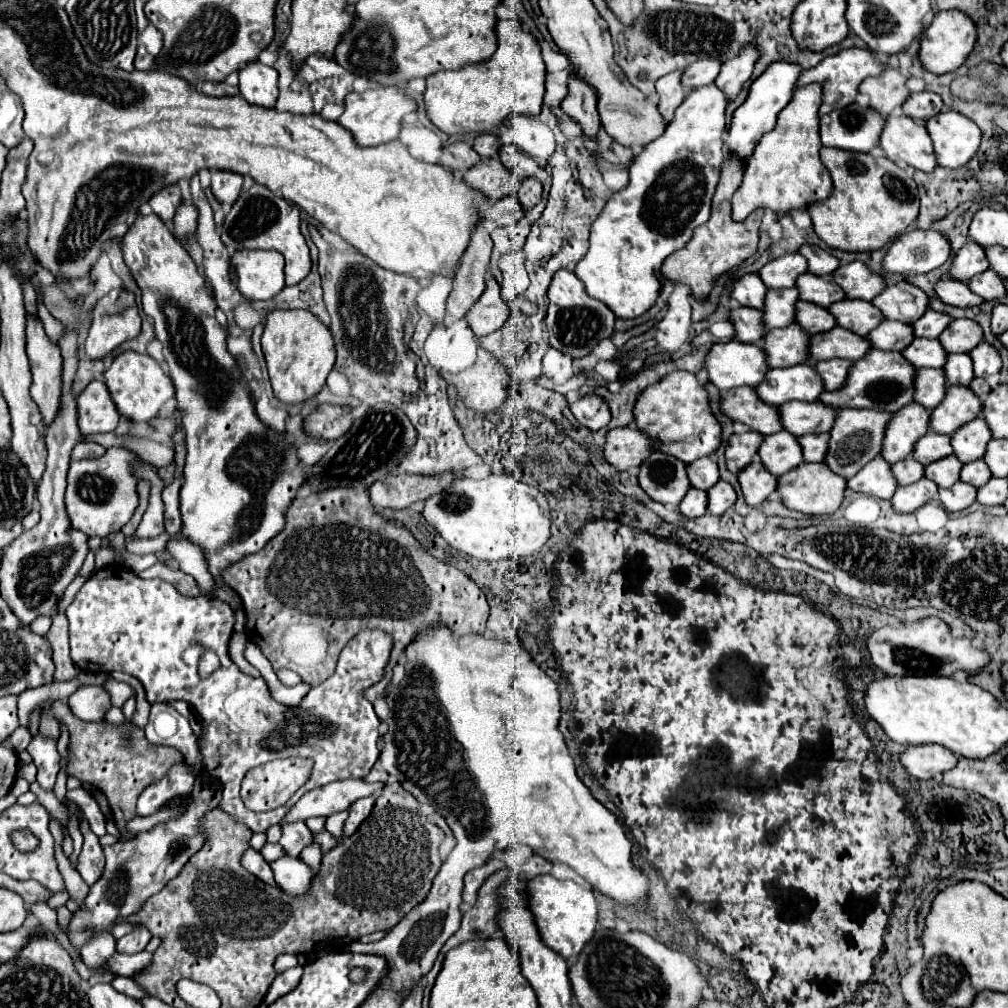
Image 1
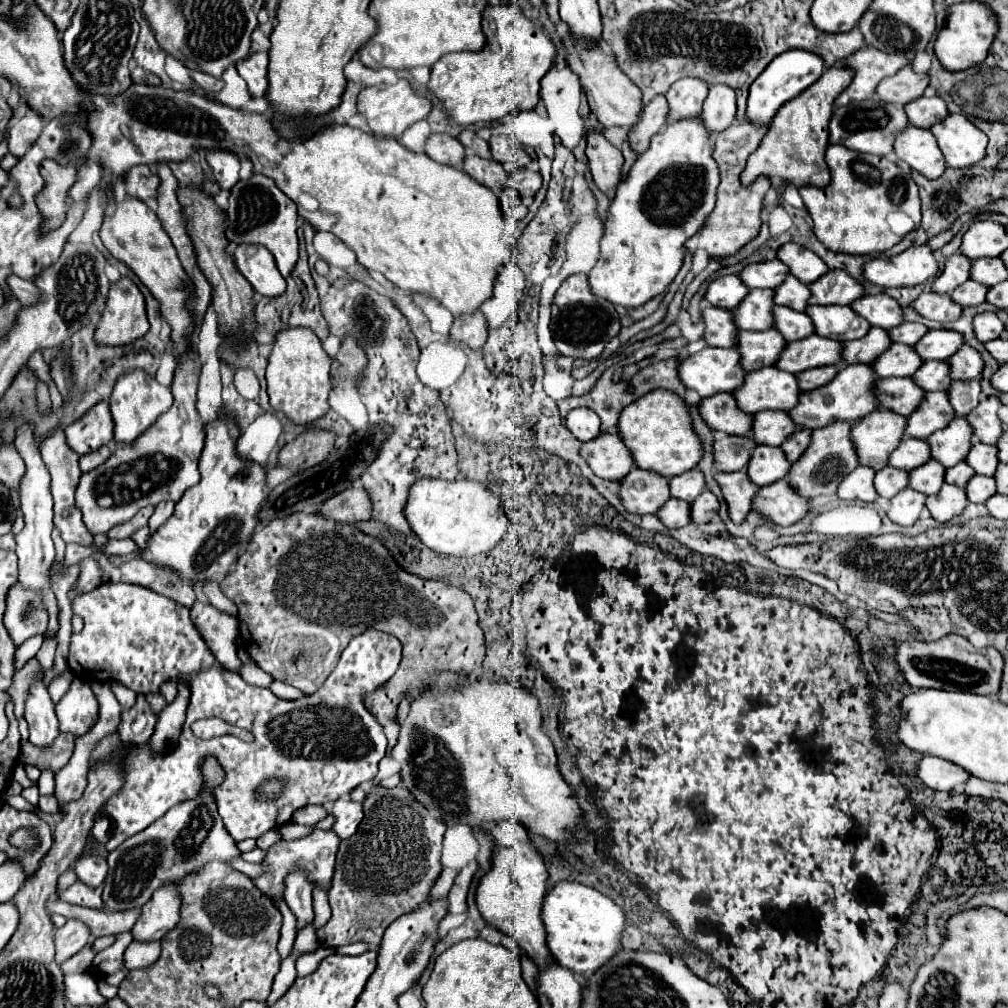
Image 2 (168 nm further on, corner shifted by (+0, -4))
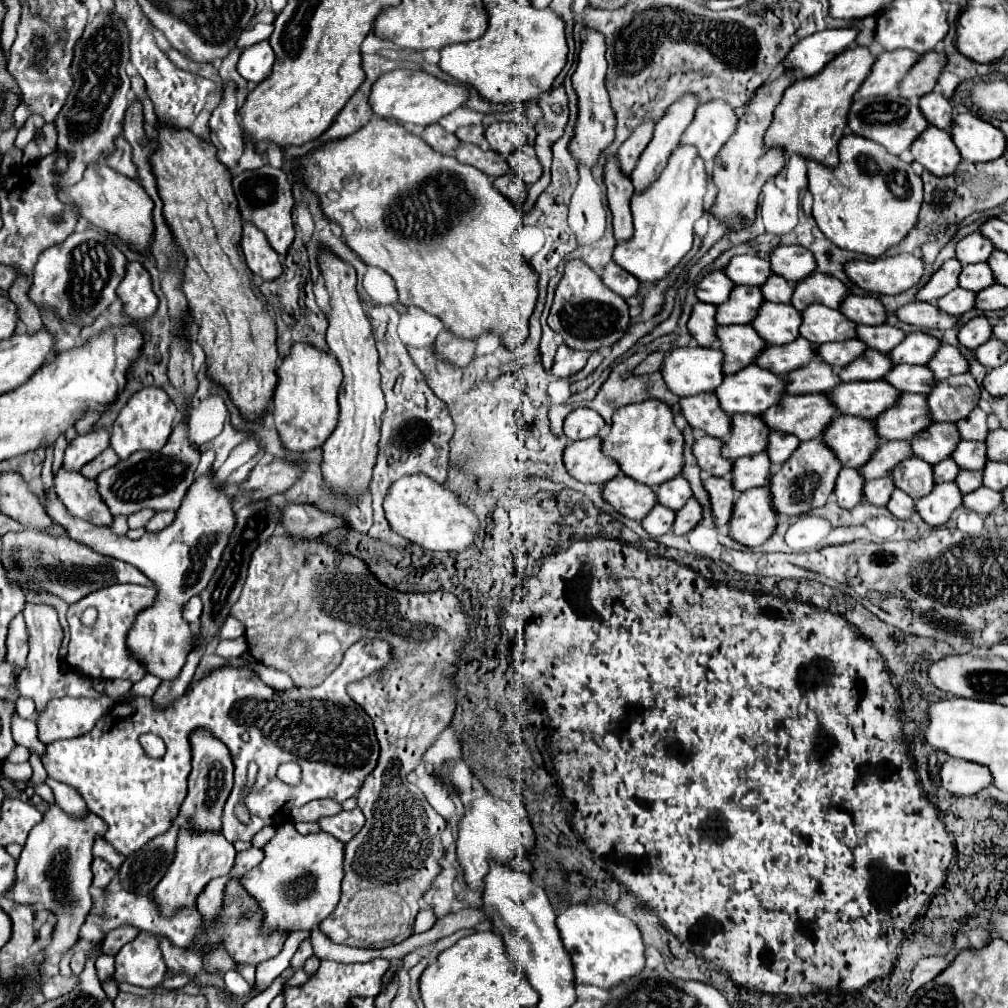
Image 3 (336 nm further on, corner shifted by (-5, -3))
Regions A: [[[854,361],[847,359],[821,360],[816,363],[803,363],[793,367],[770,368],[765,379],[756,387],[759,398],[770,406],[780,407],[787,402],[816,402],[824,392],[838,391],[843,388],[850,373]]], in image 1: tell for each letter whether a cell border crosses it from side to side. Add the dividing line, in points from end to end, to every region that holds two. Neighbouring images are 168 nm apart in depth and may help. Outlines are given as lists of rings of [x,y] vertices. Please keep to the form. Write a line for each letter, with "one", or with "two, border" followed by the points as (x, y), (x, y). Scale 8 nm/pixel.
A: two, border (813, 363), (814, 369), (823, 380), (826, 391)

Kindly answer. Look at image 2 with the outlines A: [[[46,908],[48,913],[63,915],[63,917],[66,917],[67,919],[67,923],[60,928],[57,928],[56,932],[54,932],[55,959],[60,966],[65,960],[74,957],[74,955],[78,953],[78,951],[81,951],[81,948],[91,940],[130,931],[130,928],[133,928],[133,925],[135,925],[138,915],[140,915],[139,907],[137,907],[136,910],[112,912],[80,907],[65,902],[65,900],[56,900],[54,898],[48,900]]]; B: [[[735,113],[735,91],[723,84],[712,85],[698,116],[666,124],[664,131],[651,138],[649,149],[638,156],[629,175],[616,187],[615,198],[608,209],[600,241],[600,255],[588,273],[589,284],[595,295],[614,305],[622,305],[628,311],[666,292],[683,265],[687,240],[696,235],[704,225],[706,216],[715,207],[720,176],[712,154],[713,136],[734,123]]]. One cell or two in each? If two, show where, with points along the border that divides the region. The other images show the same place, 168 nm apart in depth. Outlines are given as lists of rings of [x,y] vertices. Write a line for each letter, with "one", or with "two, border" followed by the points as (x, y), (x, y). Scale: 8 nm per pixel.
A: two, border (67, 920), (71, 918), (80, 920), (88, 929), (91, 939)
B: two, border (698, 116), (697, 120), (712, 137)

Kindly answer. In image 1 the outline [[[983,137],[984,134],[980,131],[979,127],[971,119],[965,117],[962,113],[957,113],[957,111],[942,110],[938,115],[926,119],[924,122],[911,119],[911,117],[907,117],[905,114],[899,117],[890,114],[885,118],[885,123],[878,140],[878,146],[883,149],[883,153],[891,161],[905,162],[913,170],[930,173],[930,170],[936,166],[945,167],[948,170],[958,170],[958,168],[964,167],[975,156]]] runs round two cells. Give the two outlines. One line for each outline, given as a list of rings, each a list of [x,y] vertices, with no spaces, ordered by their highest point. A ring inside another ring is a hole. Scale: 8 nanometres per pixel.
[[[942,110],[924,121],[937,166],[958,170],[978,151],[984,134],[971,119],[952,110]]]
[[[907,115],[885,118],[878,146],[893,162],[905,162],[913,170],[930,173],[937,166],[933,145],[923,121]]]

